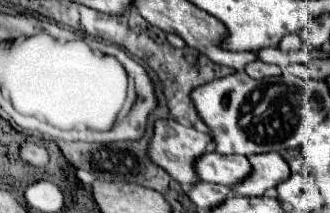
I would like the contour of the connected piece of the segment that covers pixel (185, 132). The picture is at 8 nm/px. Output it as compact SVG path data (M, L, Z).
M173 119L157 121L155 135L151 139L151 159L155 159L155 163L159 163L173 179L177 179L185 189L189 189L195 181L199 181L195 173L195 159L199 159L207 149L211 149L211 143L211 135L201 133L195 127L185 127Z

